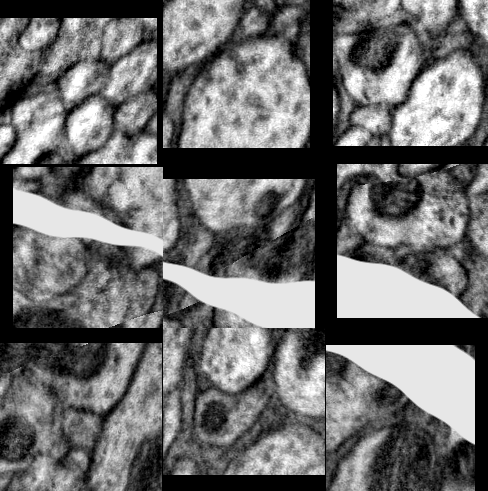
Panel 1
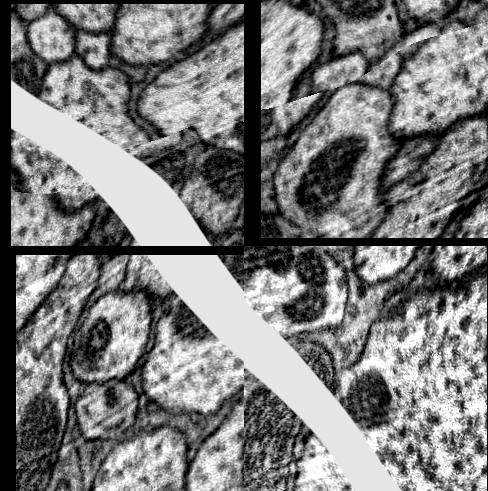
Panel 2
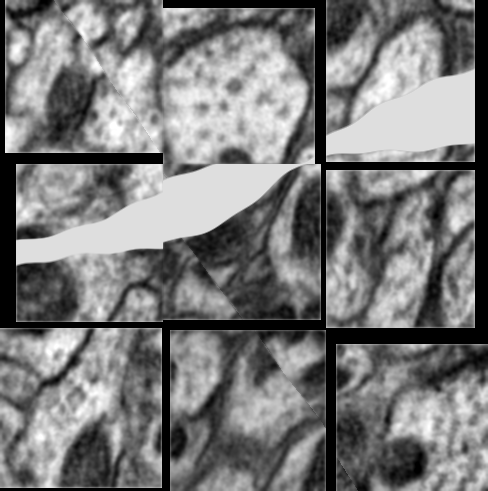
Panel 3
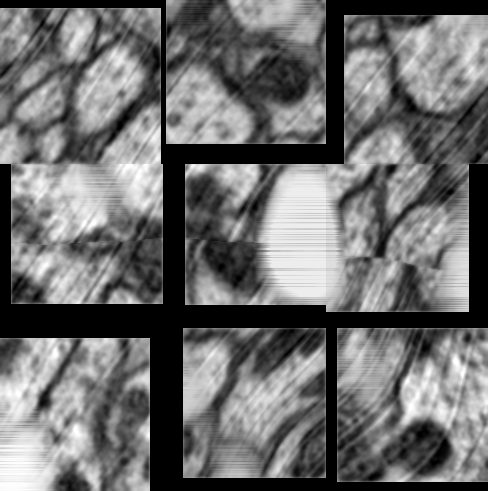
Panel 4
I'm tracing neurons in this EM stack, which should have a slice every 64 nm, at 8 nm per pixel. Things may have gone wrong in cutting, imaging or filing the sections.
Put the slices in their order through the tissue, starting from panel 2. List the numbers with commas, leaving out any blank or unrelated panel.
2, 4, 3, 1

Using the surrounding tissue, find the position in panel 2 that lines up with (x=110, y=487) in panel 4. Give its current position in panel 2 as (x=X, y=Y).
(x=75, y=409)

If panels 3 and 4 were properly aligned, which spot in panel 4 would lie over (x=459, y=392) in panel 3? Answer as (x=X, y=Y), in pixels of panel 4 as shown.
(x=451, y=353)

